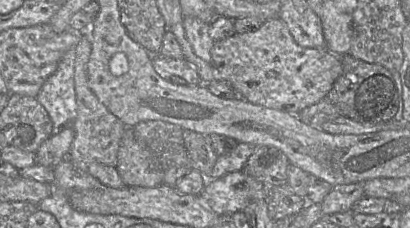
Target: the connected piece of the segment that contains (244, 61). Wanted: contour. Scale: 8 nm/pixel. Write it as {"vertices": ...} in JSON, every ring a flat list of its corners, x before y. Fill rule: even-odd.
{"vertices":[[278,17,265,21,254,31,236,33,214,42,211,60,219,79,231,86,236,97,296,116,325,98,343,72,339,56,325,47,300,46,284,21]]}

